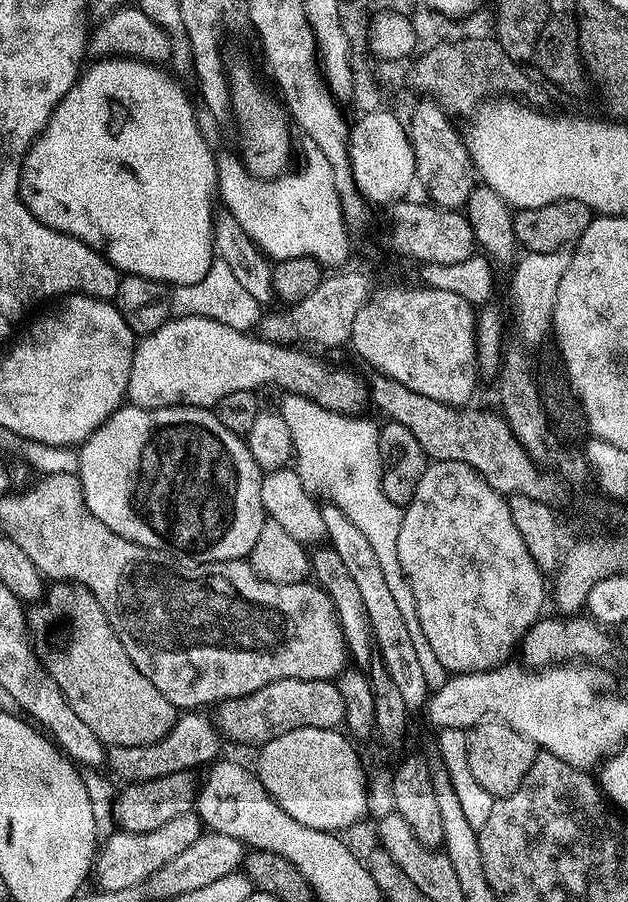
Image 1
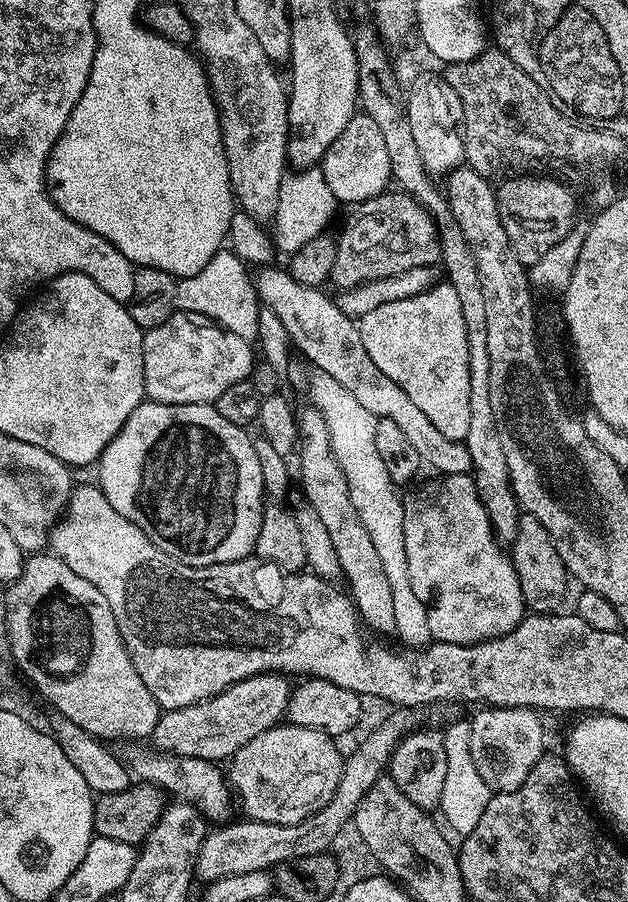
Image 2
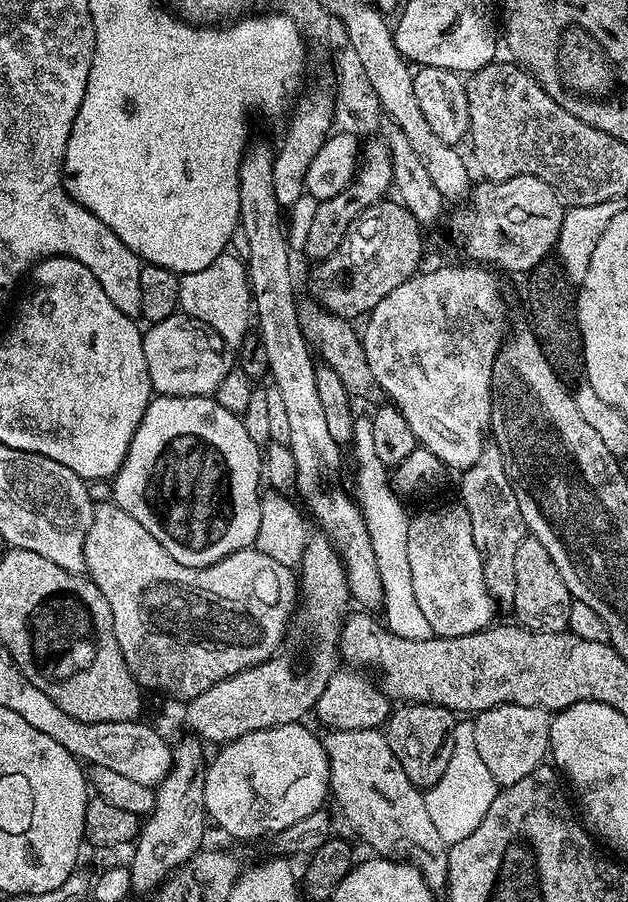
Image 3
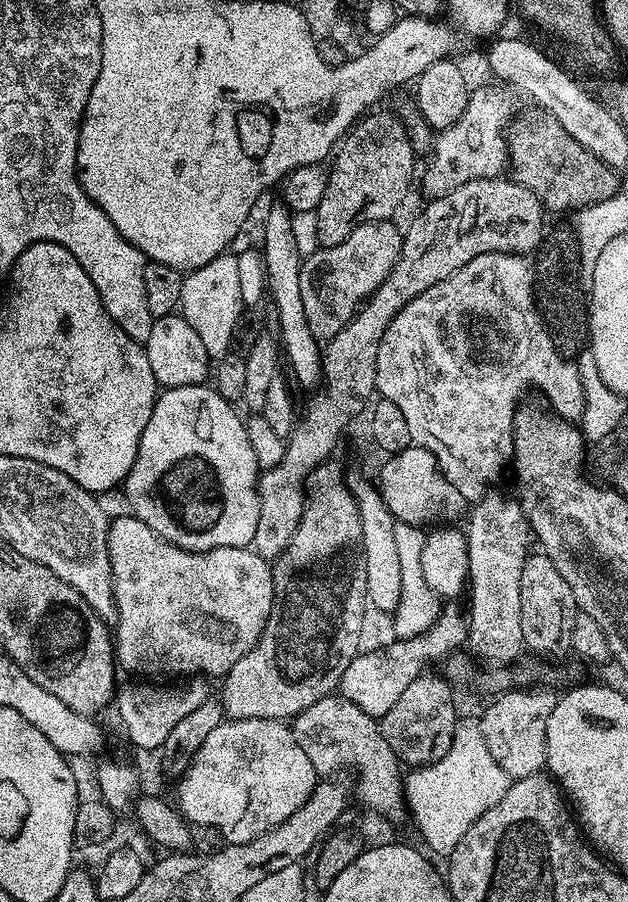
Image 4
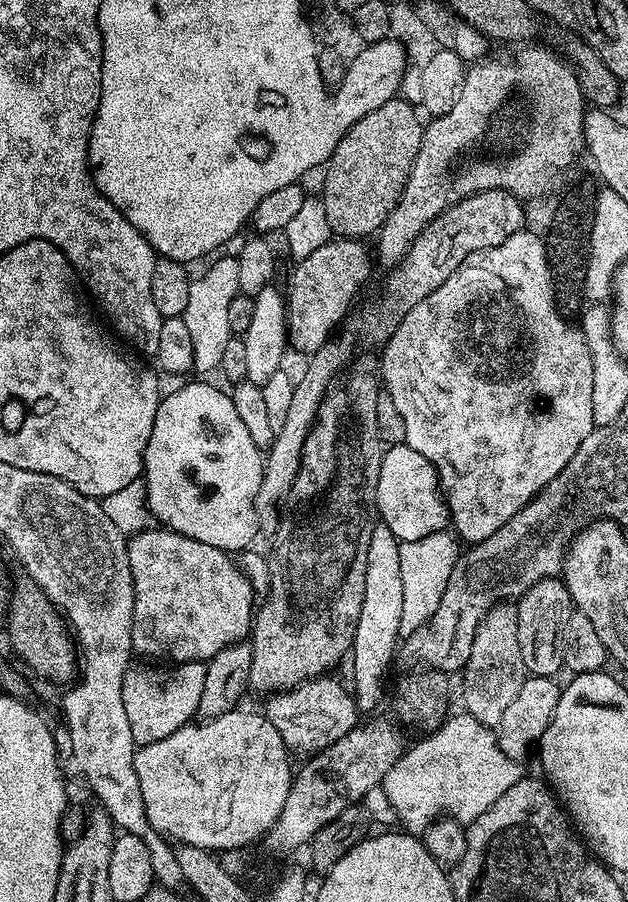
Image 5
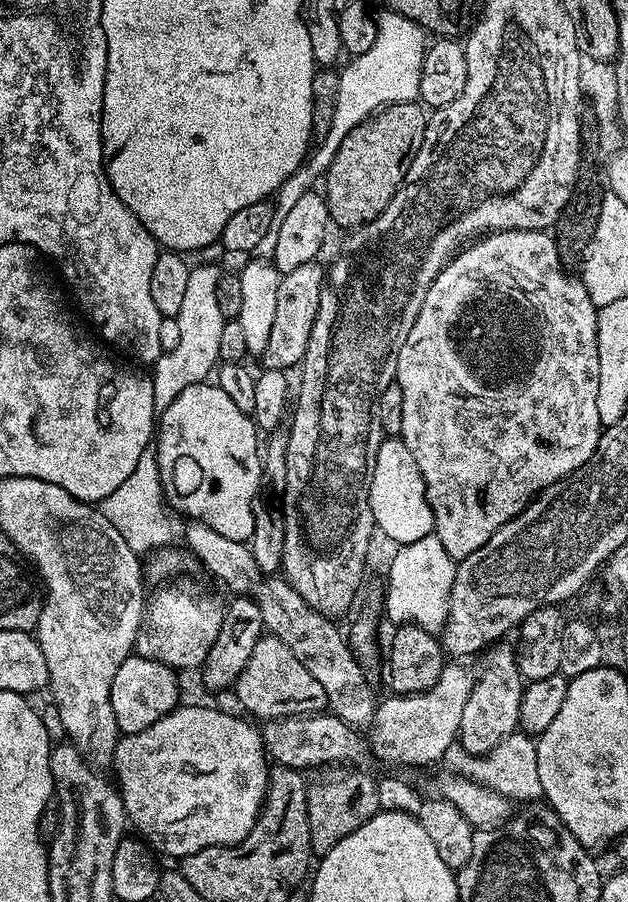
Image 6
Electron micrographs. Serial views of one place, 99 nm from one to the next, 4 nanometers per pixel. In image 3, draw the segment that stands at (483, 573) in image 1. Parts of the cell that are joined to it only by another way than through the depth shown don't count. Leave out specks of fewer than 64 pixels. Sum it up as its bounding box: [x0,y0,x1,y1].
[408,502,498,638]

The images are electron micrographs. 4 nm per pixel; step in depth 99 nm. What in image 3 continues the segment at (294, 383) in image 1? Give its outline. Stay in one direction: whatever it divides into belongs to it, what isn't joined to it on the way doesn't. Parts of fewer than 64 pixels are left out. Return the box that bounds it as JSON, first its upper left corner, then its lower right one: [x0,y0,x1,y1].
[144,314,230,398]

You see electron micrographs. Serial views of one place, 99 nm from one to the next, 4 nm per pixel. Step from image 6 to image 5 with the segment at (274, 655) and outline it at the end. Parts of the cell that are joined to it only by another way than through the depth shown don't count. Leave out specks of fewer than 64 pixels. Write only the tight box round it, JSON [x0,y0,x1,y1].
[266,674,358,754]

